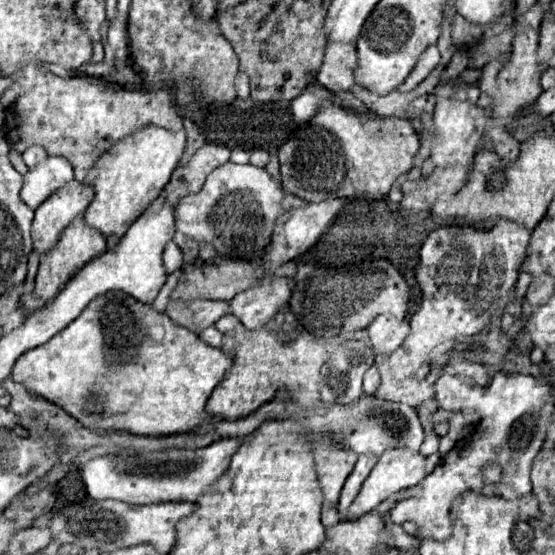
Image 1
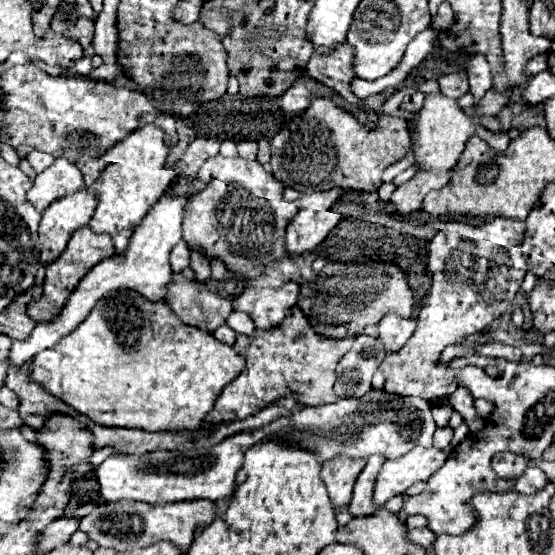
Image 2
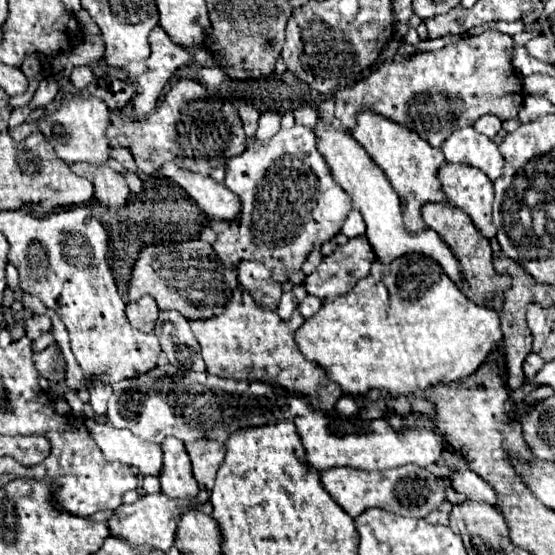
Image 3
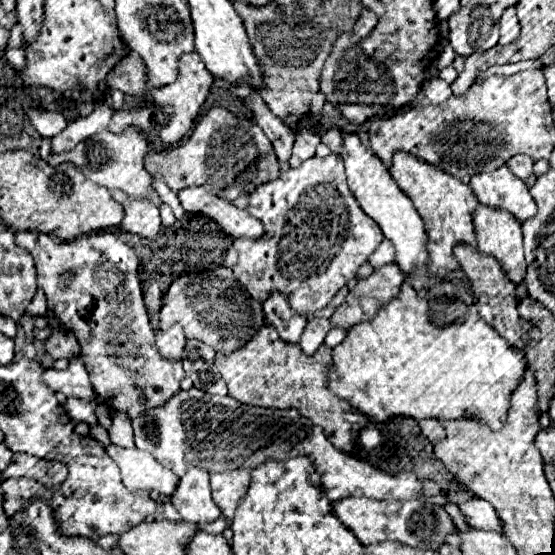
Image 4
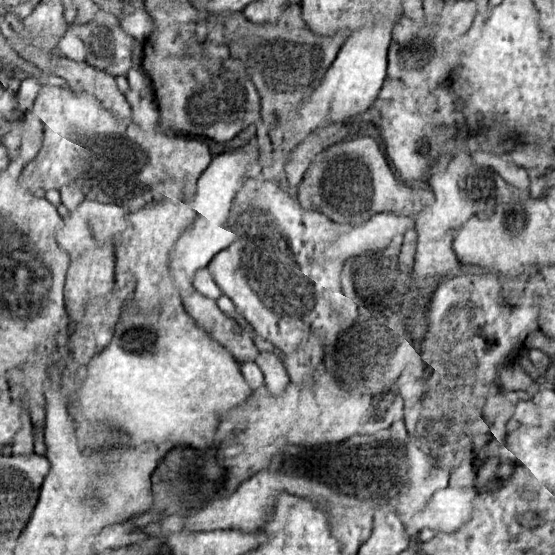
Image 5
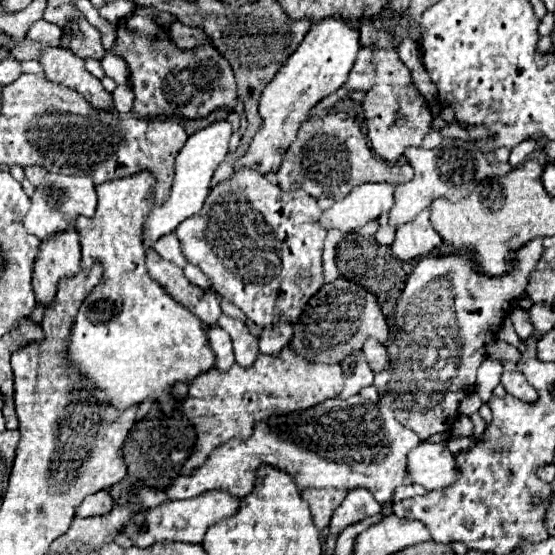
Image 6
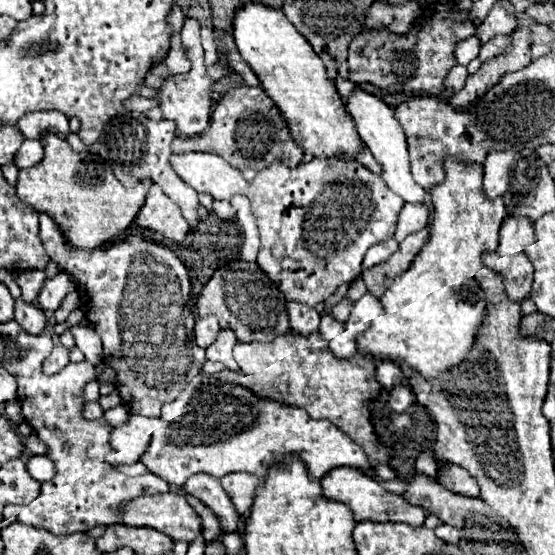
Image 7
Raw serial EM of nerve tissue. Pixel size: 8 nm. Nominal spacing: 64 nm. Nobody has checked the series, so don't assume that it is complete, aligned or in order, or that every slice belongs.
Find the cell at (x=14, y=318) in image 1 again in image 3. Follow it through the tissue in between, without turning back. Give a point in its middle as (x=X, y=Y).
(x=516, y=336)

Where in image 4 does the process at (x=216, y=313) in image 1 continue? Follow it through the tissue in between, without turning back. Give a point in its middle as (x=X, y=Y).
(x=359, y=305)

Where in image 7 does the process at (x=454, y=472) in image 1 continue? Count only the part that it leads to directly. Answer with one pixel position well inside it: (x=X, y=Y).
(x=77, y=491)

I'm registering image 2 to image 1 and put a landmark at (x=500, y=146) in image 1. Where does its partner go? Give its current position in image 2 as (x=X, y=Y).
(x=490, y=134)

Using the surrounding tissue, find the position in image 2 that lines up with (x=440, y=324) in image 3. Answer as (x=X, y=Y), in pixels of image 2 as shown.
(x=97, y=360)

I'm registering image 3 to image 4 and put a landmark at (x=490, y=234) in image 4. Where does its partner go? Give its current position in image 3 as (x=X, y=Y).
(x=460, y=199)

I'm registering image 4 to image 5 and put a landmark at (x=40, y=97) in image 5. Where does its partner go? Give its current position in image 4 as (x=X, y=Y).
(x=540, y=82)

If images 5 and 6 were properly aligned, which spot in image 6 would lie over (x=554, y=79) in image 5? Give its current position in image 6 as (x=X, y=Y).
(x=527, y=47)

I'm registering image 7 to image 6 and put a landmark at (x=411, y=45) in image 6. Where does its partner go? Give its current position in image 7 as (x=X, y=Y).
(x=173, y=15)

